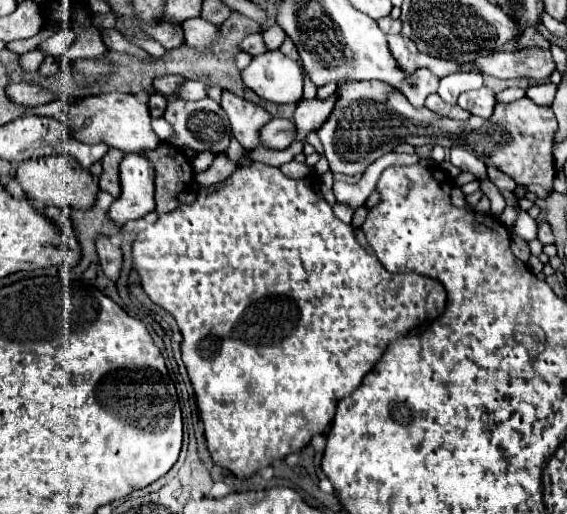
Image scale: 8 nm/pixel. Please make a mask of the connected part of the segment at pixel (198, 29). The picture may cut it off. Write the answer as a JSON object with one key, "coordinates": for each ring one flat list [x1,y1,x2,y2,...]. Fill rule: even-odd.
{"coordinates":[[197,17,197,19,187,19,183,21,183,37,185,37,185,43,187,45,193,45,193,47,203,47,203,45,209,45,215,37,217,37,217,27,207,23,205,19]]}

